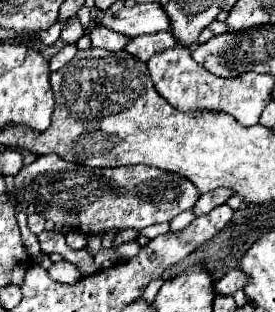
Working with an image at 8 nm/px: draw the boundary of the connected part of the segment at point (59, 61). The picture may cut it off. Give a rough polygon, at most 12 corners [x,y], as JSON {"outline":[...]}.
{"outline":[[76,45],[62,47],[50,59],[50,71],[58,71],[76,55]]}

